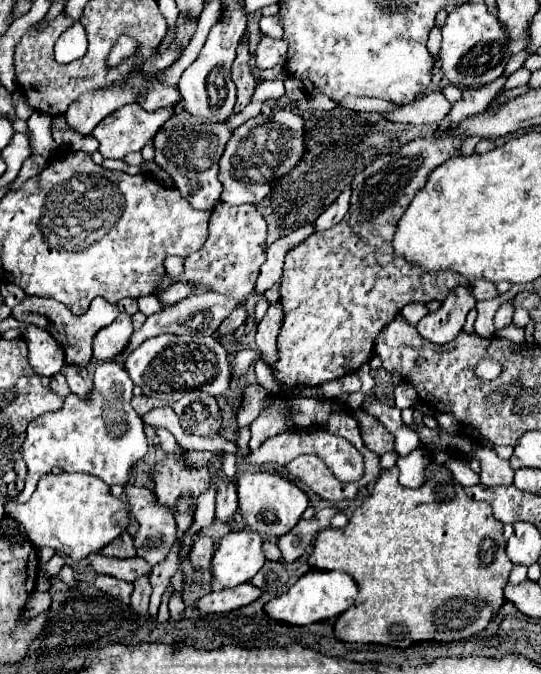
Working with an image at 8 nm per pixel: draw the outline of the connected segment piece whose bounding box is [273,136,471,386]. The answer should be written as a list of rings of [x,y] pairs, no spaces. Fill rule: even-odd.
[[[455,136],[417,138],[405,144],[395,154],[379,156],[353,178],[353,196],[347,216],[339,224],[335,224],[335,228],[315,232],[303,244],[287,252],[279,290],[279,302],[283,306],[283,324],[277,336],[279,360],[273,366],[273,376],[277,382],[285,386],[319,386],[327,380],[345,376],[349,372],[357,372],[365,362],[373,358],[377,334],[397,316],[399,308],[403,308],[409,302],[441,302],[459,284],[471,286],[461,276],[455,276],[455,272],[419,272],[419,268],[411,268],[411,264],[407,264],[403,258],[395,258],[391,246],[397,220],[407,210],[417,188],[423,188],[427,174],[433,168],[443,164],[447,158],[455,156],[461,142],[463,140],[455,140]]]

